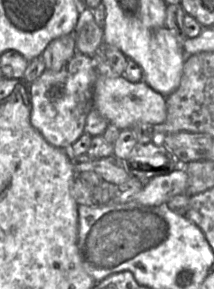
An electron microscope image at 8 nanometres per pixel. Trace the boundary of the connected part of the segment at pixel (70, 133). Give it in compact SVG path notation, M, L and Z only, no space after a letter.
M76 52L61 70L44 70L41 76L30 84L30 122L49 144L60 149L70 149L85 133L87 116L93 108L93 86L98 75L93 58Z

